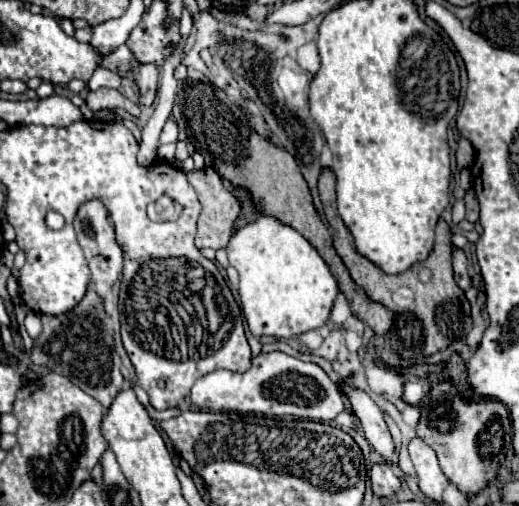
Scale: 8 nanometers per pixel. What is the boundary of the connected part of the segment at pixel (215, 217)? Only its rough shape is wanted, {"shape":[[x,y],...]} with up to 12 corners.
{"shape":[[210,166],[186,172],[202,214],[196,246],[226,248],[242,202]]}

